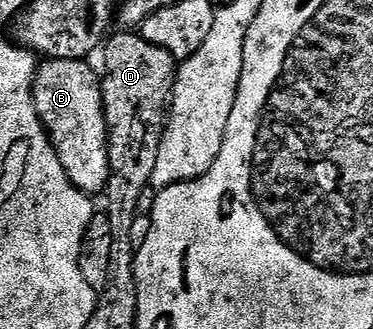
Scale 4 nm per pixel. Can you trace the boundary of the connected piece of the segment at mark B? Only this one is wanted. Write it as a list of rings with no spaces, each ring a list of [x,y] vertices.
[[[43,60],[37,66],[32,92],[34,109],[38,112],[49,144],[56,151],[70,184],[77,192],[95,195],[109,186],[112,174],[100,77],[86,64],[85,60]]]

